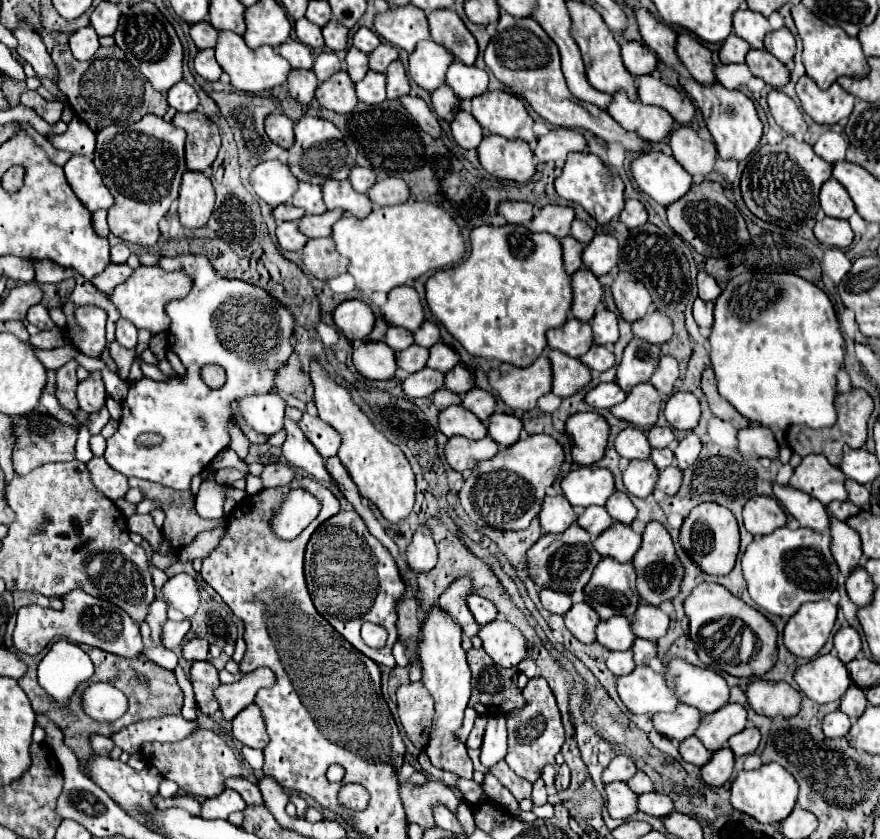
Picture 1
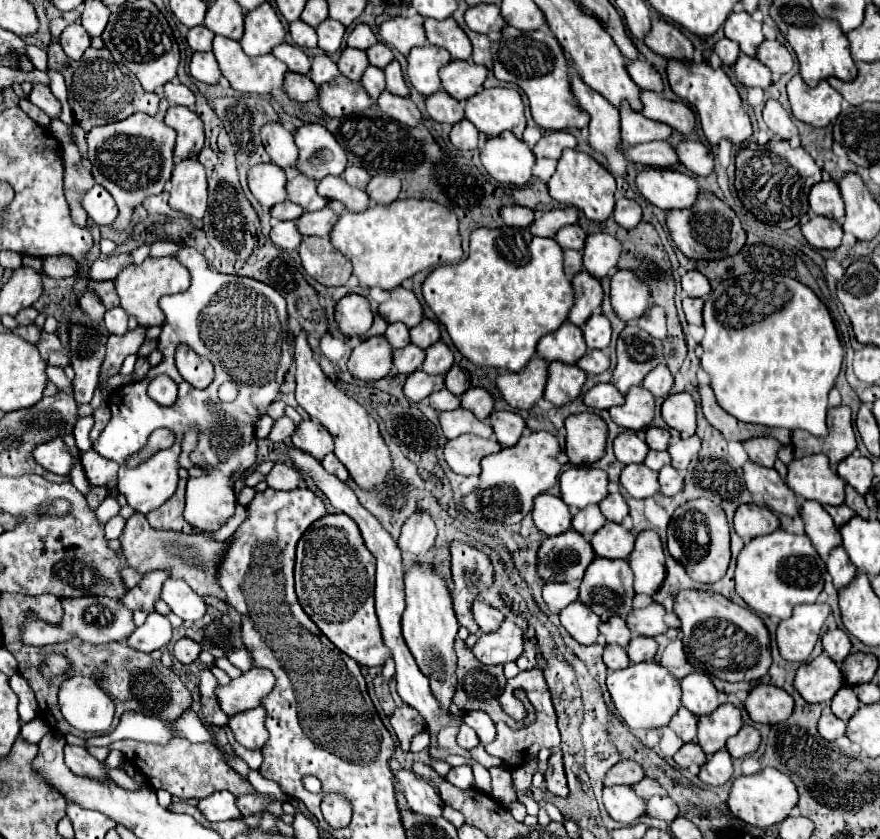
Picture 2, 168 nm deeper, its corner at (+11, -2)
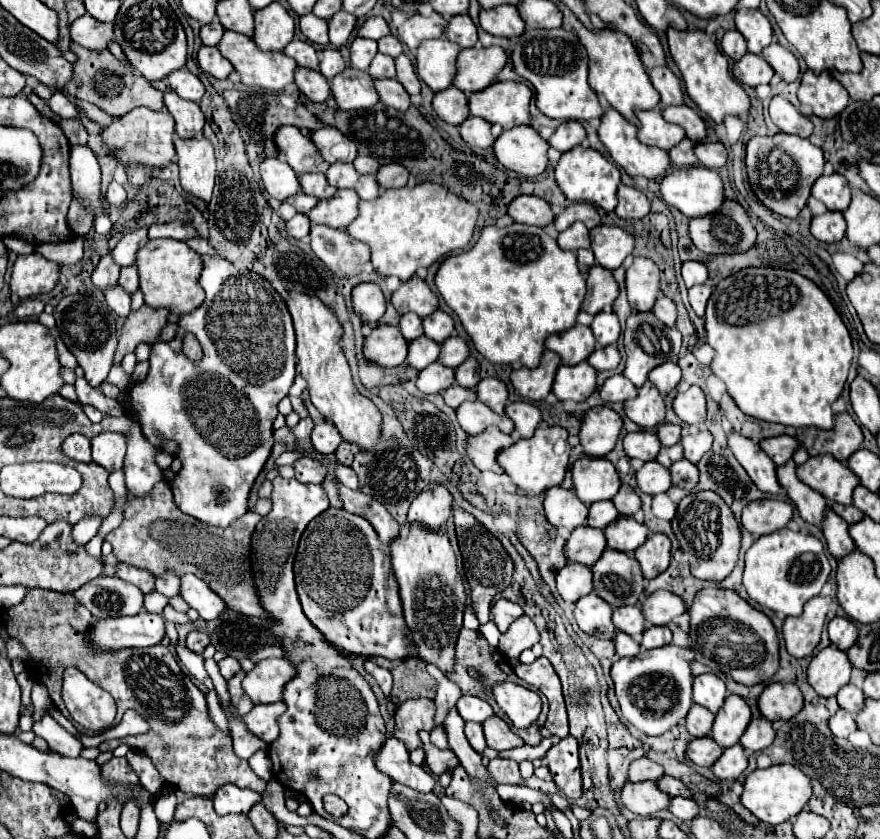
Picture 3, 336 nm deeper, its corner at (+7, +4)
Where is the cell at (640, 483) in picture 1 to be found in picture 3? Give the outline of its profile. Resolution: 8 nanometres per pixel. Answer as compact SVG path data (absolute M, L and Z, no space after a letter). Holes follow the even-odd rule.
M647 461L637 473L637 485L643 493L649 495L657 495L657 493L665 493L671 487L671 475L669 469L661 467L657 461Z

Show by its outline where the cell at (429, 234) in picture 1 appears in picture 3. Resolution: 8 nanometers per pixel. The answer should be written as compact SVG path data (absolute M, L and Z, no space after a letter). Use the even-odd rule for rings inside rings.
M421 183L415 187L403 187L401 191L383 191L373 201L359 201L359 215L347 225L347 233L371 247L371 263L379 275L395 275L401 281L409 281L419 267L429 267L443 255L465 249L473 237L475 221L477 207L473 207L473 203L459 199L437 183Z

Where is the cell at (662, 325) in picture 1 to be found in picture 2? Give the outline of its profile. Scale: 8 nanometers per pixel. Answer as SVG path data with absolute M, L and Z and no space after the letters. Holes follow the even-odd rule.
M653 305L651 309L647 309L647 313L637 319L637 325L641 329L645 329L651 337L657 337L657 339L665 339L667 335L667 327L665 327L665 309Z

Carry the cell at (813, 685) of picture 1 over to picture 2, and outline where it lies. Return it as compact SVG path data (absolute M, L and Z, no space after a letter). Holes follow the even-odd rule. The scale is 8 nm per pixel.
M821 653L811 663L803 663L795 675L795 689L807 703L825 703L845 685L843 673L829 655Z

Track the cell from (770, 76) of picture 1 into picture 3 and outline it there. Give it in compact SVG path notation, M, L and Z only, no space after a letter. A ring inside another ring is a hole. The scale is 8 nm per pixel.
M747 53L733 65L733 77L749 87L757 87L761 83L769 83L773 77L773 67L761 57Z

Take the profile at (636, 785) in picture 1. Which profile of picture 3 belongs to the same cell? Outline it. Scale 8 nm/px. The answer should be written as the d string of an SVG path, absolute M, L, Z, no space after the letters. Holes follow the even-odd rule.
M663 775L663 777L657 781L657 787L659 787L663 793L671 795L671 797L675 797L675 795L691 797L691 793L687 791L687 787L685 787L679 779L673 779L673 777L669 777L669 775Z

